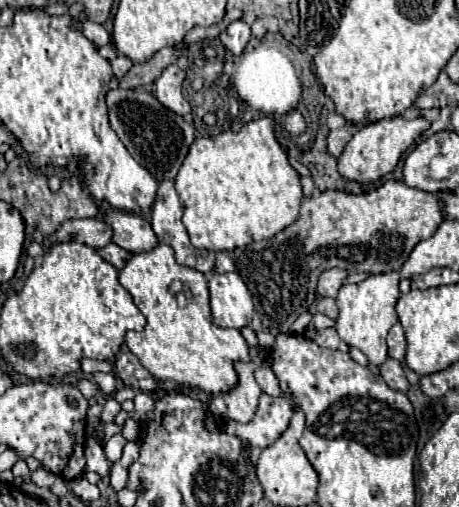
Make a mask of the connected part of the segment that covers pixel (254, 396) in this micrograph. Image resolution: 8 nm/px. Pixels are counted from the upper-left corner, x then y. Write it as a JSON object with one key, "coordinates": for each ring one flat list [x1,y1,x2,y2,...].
{"coordinates":[[258,356,258,360,234,364,238,382,232,390,212,396,212,400,210,400,212,414,222,414,236,422,248,422,252,418,252,414,258,408,258,396,262,392,254,380,254,370,260,366,260,362,262,362,262,358]]}

